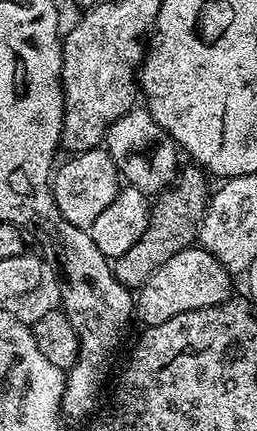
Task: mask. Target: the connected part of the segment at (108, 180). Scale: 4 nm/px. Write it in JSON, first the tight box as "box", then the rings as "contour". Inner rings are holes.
{"box":[51,146,122,229],"contour":[[[103,146],[91,147],[89,151],[75,152],[64,164],[61,162],[51,176],[52,196],[70,225],[91,229],[94,220],[118,197],[122,186],[120,171],[111,154]],[[60,167],[60,168],[59,168]]]}

